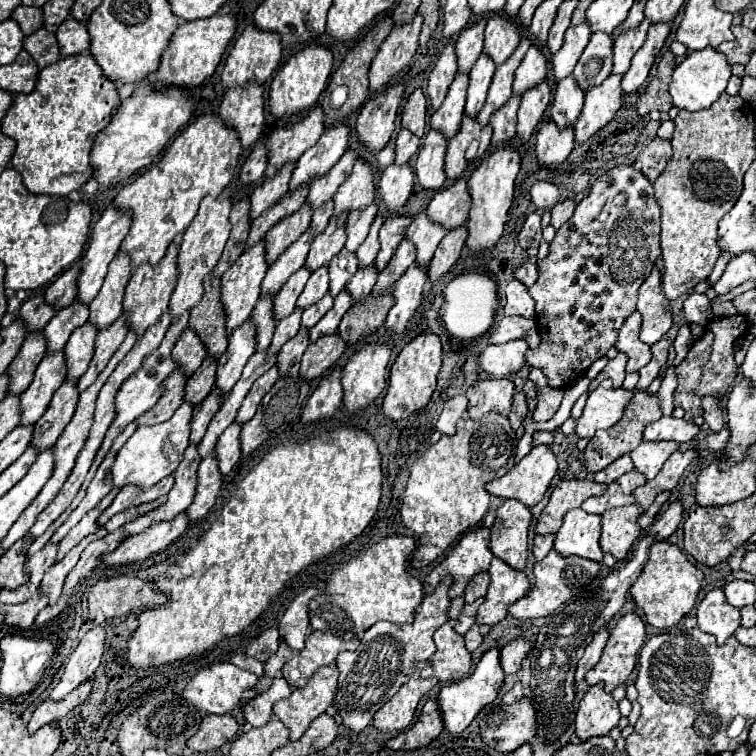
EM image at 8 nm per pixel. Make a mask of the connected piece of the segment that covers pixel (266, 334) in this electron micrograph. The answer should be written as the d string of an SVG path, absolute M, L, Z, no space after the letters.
M264 296L256 302L256 308L252 312L252 320L256 324L256 348L258 350L266 350L270 346L270 340L272 340L272 334L274 334L274 326L276 326L276 320L272 316L274 308L272 308L272 300L264 300Z

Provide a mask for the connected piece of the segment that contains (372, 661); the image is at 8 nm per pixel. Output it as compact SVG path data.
M444 576L438 588L432 594L424 596L420 608L416 608L416 616L412 624L380 622L366 630L356 652L338 654L336 668L340 676L338 676L334 708L348 730L360 734L372 722L372 716L378 712L378 708L382 708L408 682L416 664L422 660L430 660L430 656L436 652L432 636L436 628L440 628L448 620L450 584L452 580Z

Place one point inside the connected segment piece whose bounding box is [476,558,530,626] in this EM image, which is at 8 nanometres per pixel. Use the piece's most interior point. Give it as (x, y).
(506, 586)

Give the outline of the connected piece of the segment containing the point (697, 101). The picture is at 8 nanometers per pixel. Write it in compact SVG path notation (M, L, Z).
M704 48L698 52L690 52L672 72L672 82L670 82L670 96L674 100L676 108L684 110L704 110L710 108L720 94L726 90L726 82L732 76L728 62L724 60L724 54L716 52L714 48Z

